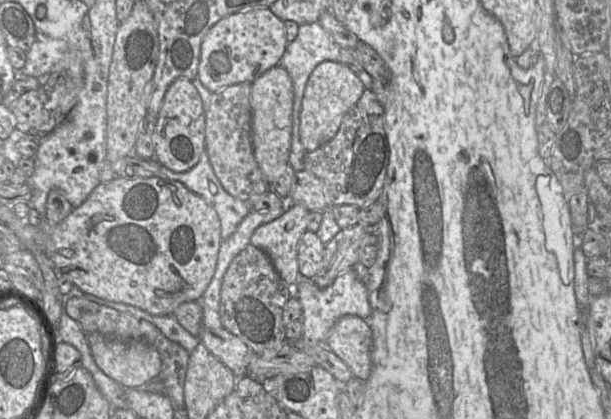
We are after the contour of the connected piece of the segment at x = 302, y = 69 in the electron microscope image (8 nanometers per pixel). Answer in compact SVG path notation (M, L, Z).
M318 21L299 25L296 38L288 43L280 65L287 70L293 82L294 128L300 128L301 105L311 73L323 61L339 62L340 49Z

